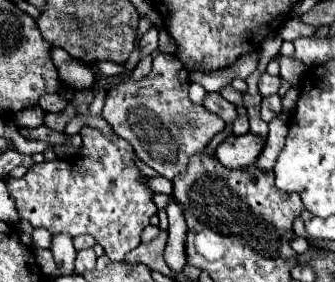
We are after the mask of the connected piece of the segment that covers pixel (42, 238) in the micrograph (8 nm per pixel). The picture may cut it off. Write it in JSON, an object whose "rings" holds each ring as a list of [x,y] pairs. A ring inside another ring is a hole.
{"rings":[[[35,228],[32,232],[31,244],[35,248],[49,249],[51,247],[52,235],[44,228]]]}

